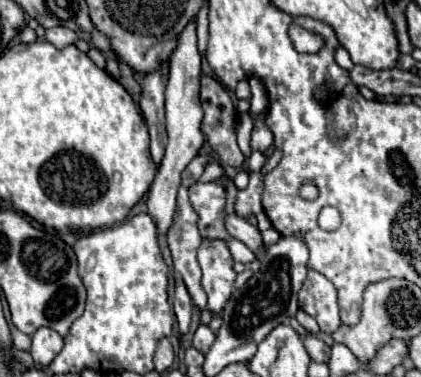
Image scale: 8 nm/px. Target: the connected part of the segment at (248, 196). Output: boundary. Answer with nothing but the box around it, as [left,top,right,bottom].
[235,173,264,217]

